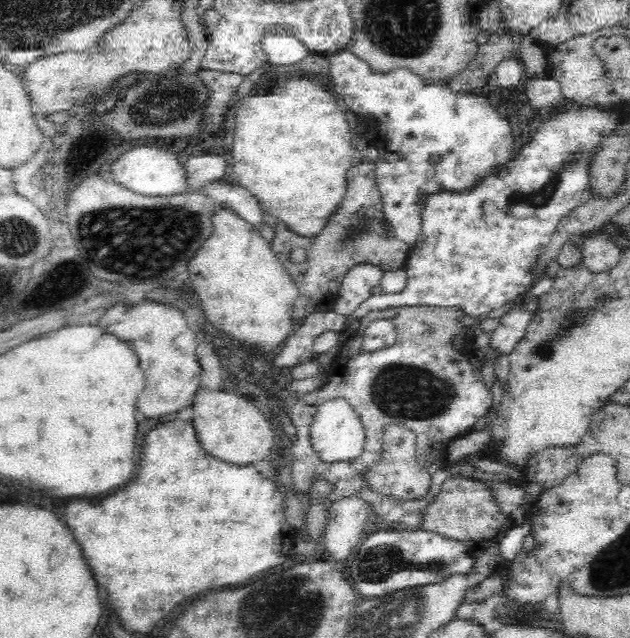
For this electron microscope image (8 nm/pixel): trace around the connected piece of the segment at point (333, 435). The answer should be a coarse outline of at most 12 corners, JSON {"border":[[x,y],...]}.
{"border":[[344,399],[318,407],[310,427],[322,460],[358,457],[365,435]]}

